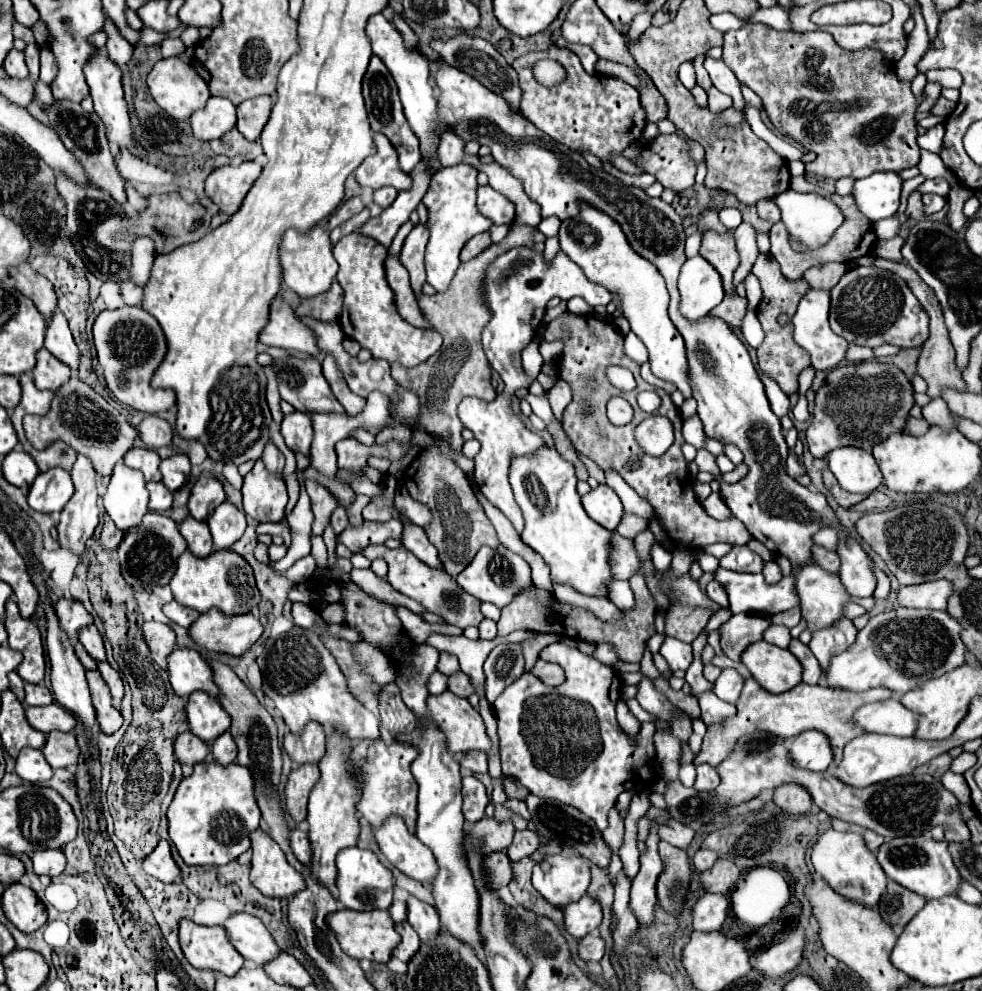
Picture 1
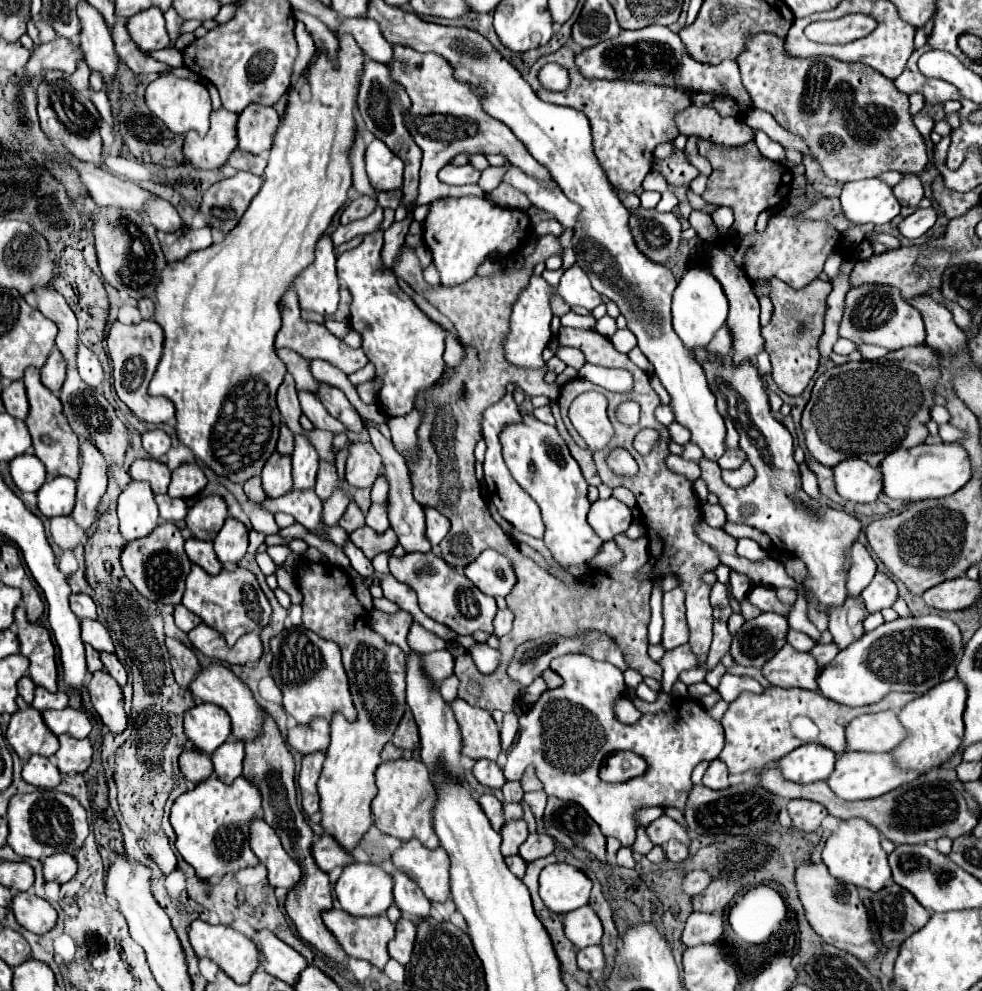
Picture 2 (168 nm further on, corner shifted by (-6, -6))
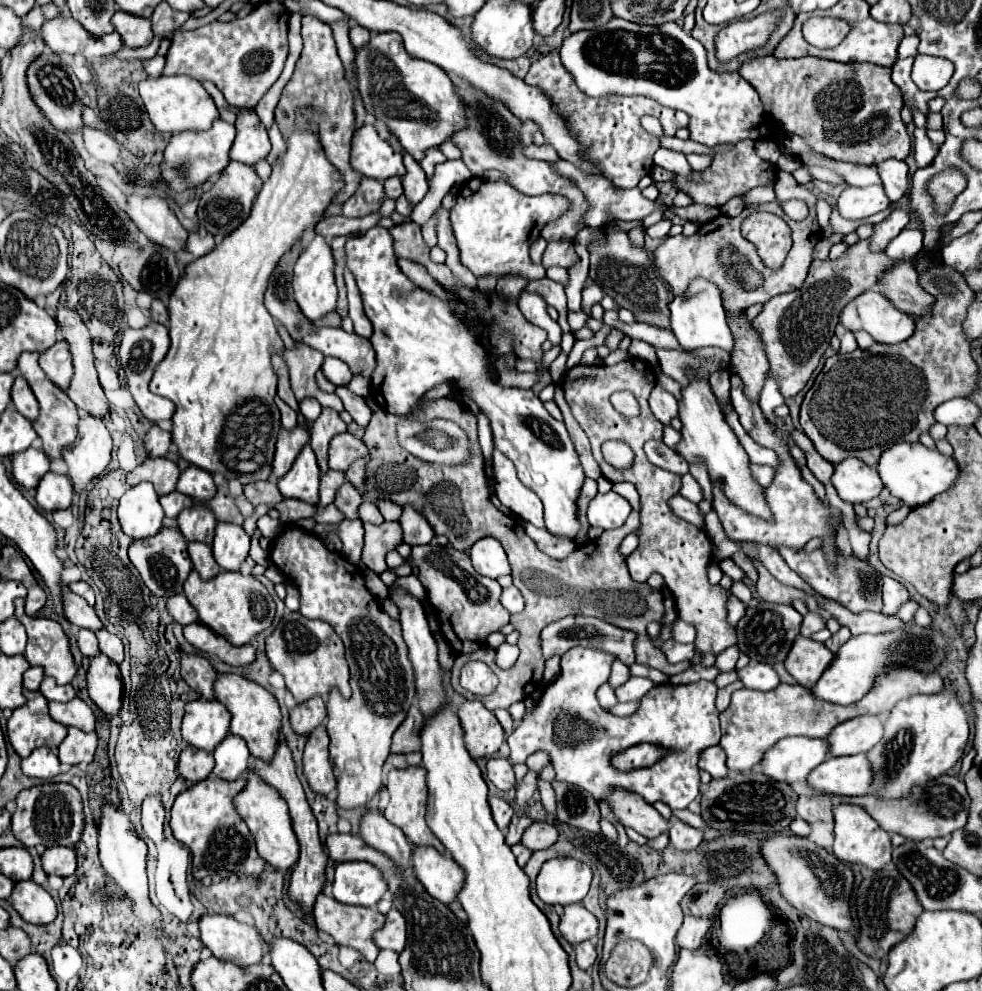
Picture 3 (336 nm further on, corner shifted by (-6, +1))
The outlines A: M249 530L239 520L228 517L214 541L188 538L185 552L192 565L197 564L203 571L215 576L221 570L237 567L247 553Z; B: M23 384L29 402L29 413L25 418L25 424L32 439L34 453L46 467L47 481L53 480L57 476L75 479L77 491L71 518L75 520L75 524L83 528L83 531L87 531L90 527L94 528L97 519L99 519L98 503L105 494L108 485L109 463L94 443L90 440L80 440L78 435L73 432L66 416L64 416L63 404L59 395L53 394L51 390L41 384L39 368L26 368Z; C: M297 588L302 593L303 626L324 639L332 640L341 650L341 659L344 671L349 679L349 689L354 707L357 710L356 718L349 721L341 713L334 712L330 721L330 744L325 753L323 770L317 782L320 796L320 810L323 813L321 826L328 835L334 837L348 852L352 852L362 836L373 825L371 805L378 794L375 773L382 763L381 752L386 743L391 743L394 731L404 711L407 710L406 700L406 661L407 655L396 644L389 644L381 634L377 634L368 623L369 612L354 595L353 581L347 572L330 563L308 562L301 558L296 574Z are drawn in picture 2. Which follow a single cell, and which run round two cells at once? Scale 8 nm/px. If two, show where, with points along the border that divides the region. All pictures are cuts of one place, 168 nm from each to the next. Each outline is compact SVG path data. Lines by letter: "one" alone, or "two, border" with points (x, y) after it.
A: two, border (213, 541), (213, 552), (223, 568)
B: two, border (80, 440), (78, 442), (79, 468), (75, 479)
C: one

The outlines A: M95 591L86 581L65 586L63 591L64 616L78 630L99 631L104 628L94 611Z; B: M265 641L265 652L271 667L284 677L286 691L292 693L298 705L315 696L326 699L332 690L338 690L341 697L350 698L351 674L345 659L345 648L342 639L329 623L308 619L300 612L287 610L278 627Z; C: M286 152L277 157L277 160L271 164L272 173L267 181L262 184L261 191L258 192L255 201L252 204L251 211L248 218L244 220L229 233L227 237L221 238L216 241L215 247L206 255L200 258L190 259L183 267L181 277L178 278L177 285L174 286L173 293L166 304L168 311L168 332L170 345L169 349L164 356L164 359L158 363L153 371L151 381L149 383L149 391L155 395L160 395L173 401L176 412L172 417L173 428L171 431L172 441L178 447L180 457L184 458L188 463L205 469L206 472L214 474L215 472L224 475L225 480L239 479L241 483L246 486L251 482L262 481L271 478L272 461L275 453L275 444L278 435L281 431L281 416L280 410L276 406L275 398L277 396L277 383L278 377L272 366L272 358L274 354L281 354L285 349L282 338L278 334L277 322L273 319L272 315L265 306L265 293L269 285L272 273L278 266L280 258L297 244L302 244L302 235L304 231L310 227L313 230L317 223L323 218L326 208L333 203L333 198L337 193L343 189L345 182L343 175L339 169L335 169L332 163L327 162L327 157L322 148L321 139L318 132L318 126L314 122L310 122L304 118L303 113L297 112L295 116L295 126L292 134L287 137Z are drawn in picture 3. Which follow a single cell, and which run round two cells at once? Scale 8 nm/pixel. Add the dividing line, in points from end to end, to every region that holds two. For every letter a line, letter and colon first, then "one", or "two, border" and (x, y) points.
A: two, border (66, 586), (80, 596), (93, 606)
B: one
C: one

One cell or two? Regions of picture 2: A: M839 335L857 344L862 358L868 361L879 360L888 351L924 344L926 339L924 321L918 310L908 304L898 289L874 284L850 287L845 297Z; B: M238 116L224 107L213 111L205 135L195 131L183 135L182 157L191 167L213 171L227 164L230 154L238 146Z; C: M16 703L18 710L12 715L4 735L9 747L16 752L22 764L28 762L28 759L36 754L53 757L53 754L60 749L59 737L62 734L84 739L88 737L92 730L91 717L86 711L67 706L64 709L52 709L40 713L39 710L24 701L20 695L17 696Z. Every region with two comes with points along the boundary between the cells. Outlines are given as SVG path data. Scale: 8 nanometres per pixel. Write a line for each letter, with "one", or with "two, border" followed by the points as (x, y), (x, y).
A: two, border (857, 345), (859, 343), (874, 343), (889, 350)
B: one
C: two, border (42, 713), (44, 723), (58, 737)

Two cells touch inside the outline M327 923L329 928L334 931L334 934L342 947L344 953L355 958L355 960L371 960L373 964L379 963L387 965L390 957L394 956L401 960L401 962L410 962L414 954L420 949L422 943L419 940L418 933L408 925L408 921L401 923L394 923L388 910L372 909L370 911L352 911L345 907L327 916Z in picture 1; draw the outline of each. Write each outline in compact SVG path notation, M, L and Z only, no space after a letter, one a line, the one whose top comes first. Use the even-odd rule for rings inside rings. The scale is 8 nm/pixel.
M345 907L343 909L337 910L336 912L327 916L327 923L329 928L334 931L334 934L342 947L344 953L351 956L351 958L355 958L355 960L371 960L373 964L379 963L387 965L388 961L390 961L390 957L392 955L392 951L398 944L401 942L401 937L398 935L398 932L395 930L395 923L392 920L392 917L388 913L388 910L379 910L372 909L370 911L352 911Z
M408 921L395 923L395 930L401 937L401 942L394 948L392 955L400 959L401 962L410 962L422 945L418 933L412 929L412 926L408 925Z

